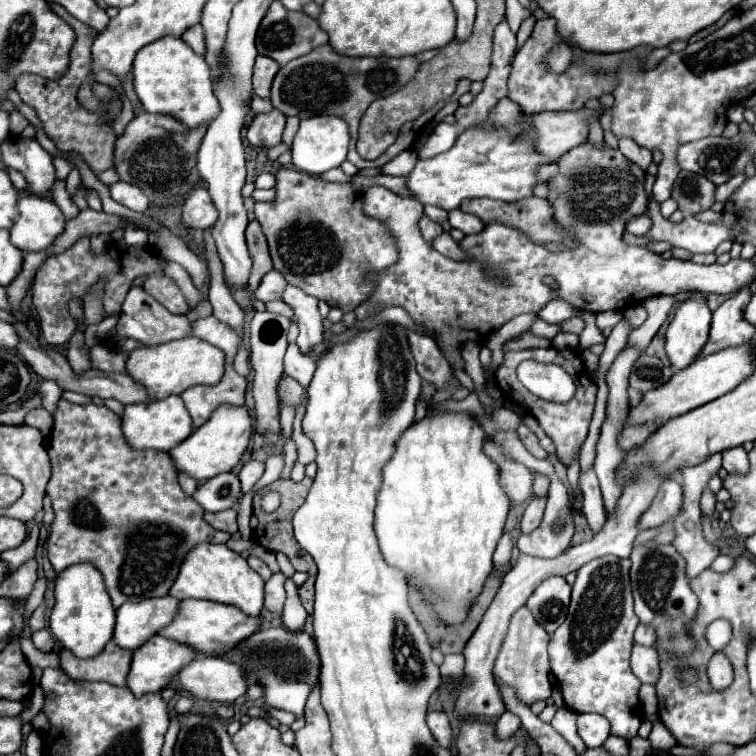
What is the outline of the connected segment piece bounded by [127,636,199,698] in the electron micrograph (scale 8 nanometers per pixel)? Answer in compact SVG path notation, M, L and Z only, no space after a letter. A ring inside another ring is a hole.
M151 636L141 648L137 648L133 652L131 668L129 668L129 674L127 674L127 686L129 686L129 690L133 692L135 698L149 694L149 692L159 692L179 674L179 670L183 666L187 666L187 662L193 662L195 658L199 658L199 654L195 654L195 650L191 650L189 646L179 646L179 642L171 642L167 638Z

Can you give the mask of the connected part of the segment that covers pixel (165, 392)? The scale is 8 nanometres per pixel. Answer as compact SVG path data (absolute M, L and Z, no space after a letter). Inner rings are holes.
M189 336L181 340L171 340L157 346L143 346L129 354L127 360L127 374L131 374L137 382L143 382L143 386L151 388L155 400L163 400L173 394L183 394L183 390L191 386L213 386L223 378L225 368L225 354L217 346L211 346L209 342Z

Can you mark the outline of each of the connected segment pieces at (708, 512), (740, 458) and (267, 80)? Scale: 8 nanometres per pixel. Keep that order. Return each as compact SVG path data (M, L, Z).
M705 490L703 496L701 496L701 514L703 514L705 518L713 518L715 504L717 504L717 500L715 500L713 492L711 492L711 490Z
M737 446L737 448L725 450L723 452L723 468L729 474L747 474L749 472L749 460L747 460L745 448Z
M257 56L255 68L253 68L253 90L257 96L269 98L269 88L277 70L279 70L279 64L275 60L267 56Z

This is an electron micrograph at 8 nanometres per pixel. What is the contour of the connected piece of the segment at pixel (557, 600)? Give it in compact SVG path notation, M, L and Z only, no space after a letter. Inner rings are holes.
M553 576L537 586L537 590L527 600L527 608L533 612L535 620L549 634L553 634L565 622L569 598L571 586L565 582L565 578Z

